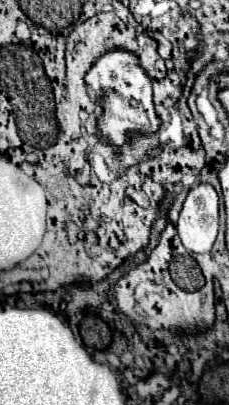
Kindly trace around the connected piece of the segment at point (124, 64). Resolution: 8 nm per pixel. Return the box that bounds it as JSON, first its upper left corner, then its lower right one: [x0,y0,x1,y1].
[85,48,161,148]

